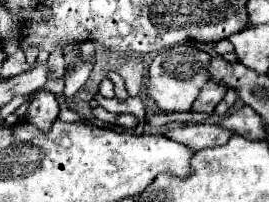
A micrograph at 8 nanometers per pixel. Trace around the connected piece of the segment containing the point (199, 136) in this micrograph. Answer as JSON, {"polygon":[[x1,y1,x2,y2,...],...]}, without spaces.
{"polygon":[[203,122,203,124,173,128,165,136,173,138,173,140,177,140,181,144,187,144,193,150,203,150,207,146,219,146,219,144,227,142,233,136,233,132,223,128,223,126,219,126,219,124]]}

